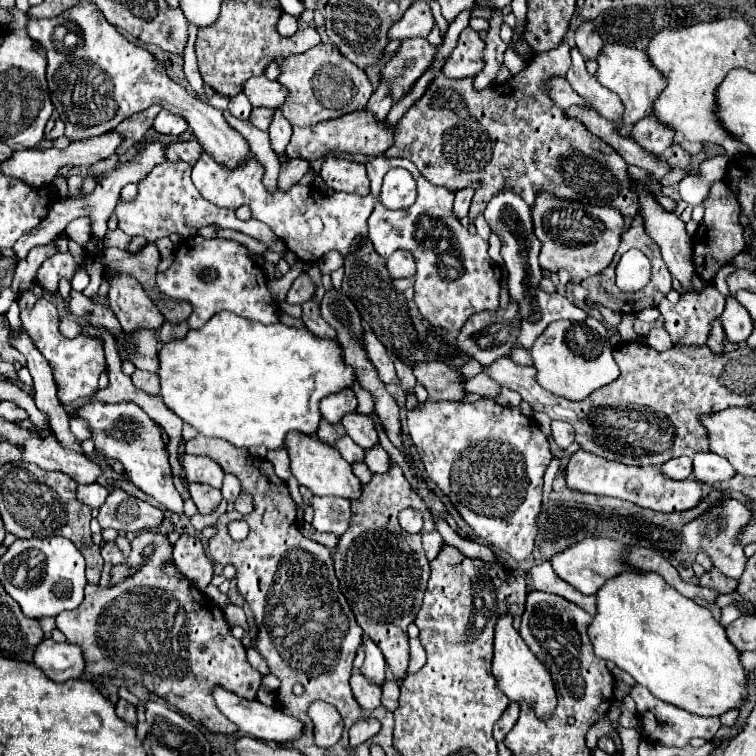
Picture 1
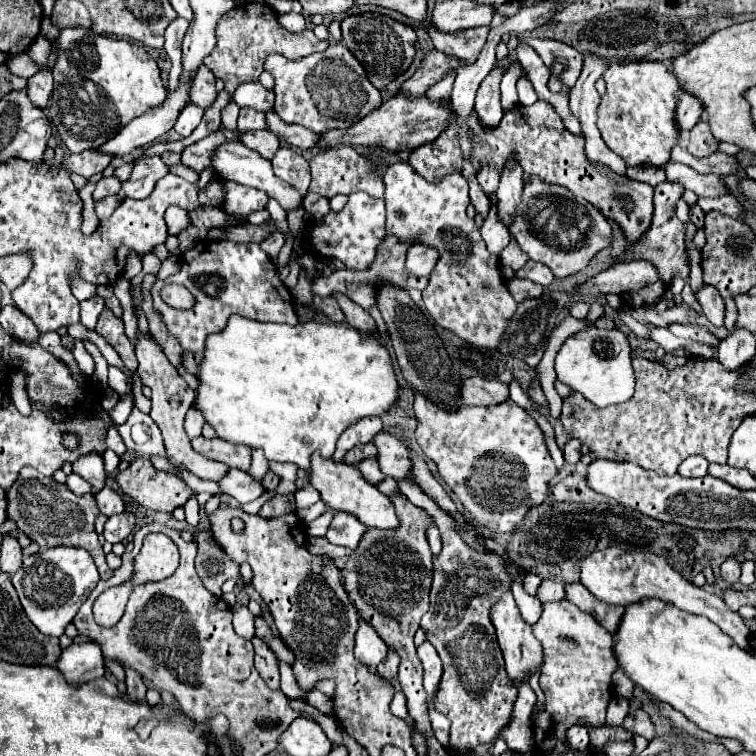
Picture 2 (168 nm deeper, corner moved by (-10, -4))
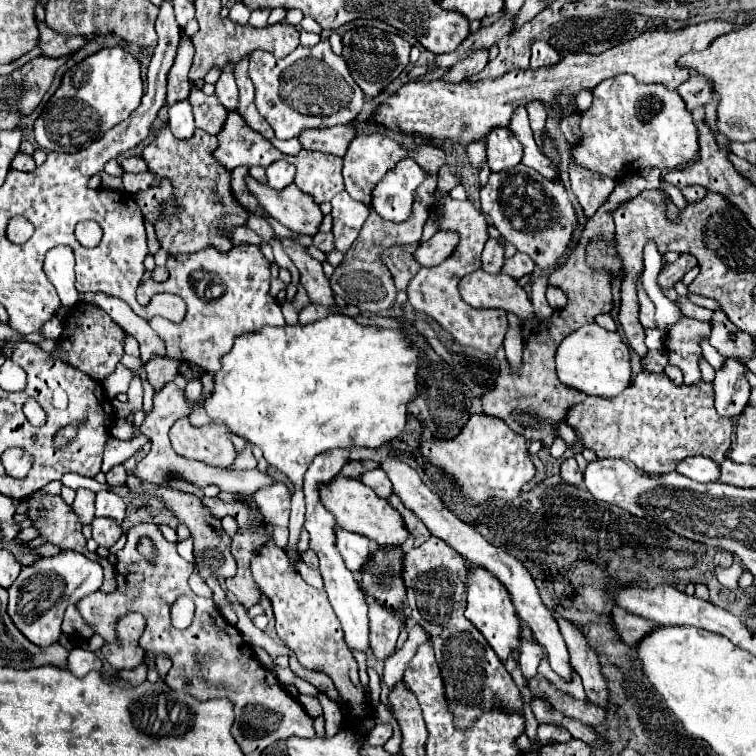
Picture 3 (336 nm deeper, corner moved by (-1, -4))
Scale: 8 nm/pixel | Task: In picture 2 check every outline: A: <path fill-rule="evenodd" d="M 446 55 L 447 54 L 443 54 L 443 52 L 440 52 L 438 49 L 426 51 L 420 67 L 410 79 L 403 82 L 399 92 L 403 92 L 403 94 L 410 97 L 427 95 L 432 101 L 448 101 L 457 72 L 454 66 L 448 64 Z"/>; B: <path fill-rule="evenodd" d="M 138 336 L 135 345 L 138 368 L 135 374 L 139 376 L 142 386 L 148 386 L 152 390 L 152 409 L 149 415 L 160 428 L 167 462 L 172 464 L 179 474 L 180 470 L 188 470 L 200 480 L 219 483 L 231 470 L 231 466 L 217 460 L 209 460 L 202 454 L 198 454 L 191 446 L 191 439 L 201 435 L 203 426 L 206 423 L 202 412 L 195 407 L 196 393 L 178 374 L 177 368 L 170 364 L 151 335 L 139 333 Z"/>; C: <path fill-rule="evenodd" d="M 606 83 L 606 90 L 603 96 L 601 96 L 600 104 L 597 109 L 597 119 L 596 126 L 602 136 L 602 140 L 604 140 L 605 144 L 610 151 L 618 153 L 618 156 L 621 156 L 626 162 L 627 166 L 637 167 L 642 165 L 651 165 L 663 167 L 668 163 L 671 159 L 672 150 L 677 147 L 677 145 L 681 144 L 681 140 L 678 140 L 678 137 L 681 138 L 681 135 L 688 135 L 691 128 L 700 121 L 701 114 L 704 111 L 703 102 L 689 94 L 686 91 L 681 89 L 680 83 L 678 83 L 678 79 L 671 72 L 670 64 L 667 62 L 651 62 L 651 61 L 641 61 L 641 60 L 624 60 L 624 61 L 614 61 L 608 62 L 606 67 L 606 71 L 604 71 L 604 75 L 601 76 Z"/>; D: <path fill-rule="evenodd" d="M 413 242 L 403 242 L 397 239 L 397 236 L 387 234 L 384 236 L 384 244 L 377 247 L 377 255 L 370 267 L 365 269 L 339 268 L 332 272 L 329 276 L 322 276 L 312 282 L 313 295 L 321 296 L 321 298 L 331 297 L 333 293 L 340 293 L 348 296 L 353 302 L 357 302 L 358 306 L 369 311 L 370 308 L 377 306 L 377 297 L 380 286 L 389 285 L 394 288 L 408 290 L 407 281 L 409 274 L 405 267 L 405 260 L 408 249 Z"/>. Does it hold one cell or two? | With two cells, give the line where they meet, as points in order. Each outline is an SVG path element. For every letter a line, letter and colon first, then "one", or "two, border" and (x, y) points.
A: two, border (455, 71), (451, 70), (434, 83), (425, 94)
B: two, border (194, 403), (185, 413), (182, 424), (185, 433), (191, 438)
C: two, border (682, 90), (677, 97), (675, 109), (676, 125), (681, 134)
D: one

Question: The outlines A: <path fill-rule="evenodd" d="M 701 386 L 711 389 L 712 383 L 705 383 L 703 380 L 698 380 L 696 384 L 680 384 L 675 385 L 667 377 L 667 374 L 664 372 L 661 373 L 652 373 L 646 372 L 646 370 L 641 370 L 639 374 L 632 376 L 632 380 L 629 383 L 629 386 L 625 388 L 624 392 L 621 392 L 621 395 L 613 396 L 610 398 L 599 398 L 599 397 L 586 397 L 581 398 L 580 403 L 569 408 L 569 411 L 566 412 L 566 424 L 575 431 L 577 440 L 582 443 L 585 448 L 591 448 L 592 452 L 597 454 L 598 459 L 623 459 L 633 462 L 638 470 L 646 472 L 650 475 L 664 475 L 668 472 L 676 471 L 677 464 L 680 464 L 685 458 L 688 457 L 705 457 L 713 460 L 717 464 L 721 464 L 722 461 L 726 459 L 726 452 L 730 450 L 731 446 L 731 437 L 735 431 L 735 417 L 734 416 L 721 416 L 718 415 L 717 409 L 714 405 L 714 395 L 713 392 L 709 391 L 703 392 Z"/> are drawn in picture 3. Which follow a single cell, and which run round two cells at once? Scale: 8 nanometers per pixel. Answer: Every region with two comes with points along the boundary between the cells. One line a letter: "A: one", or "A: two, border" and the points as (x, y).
A: one

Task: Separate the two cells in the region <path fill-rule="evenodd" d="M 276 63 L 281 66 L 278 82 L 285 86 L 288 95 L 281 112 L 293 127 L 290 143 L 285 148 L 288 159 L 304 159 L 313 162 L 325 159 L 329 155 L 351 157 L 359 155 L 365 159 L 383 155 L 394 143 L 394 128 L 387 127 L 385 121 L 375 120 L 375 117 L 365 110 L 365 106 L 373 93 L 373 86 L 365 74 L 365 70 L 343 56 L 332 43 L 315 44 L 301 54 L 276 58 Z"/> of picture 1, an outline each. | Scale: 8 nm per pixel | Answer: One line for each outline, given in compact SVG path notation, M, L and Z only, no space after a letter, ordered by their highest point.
M329 42L315 44L309 50L285 59L276 58L276 63L281 66L278 82L289 92L281 104L281 112L292 127L314 126L321 121L365 110L373 93L365 70L348 60Z
M359 110L321 121L314 126L294 126L290 143L285 148L285 156L288 159L304 159L313 162L318 159L325 159L329 155L341 155L351 157L359 155L365 159L383 155L394 143L394 128L387 127L385 121L375 120L375 117L367 110Z

